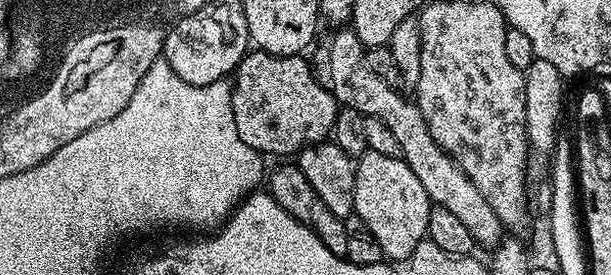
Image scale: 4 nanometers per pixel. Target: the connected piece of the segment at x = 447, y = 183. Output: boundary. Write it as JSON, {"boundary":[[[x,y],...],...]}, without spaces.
{"boundary":[[[335,29],[327,43],[327,68],[321,71],[321,79],[336,103],[351,111],[359,111],[360,116],[378,117],[384,125],[389,125],[393,137],[397,137],[399,155],[413,169],[414,175],[421,180],[425,193],[437,207],[449,209],[464,223],[465,229],[480,248],[494,249],[505,238],[503,223],[493,213],[493,205],[481,197],[481,189],[465,177],[463,170],[453,161],[429,133],[429,125],[421,113],[418,103],[412,101],[402,90],[390,87],[386,78],[378,75],[368,63],[368,52],[355,32],[350,29]]]}

